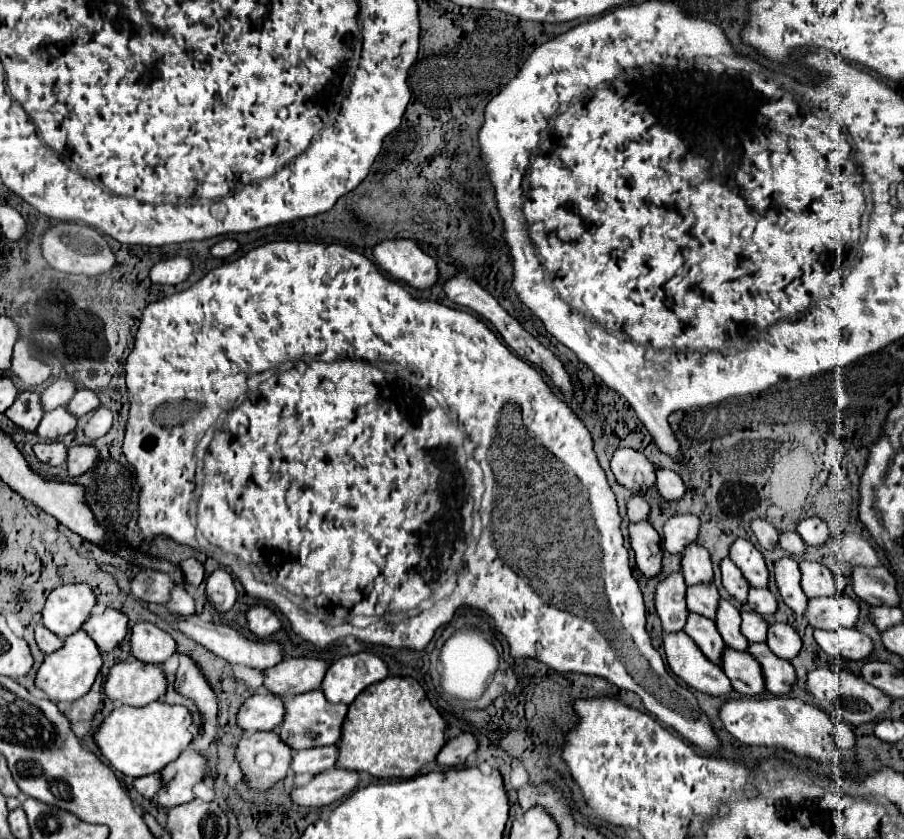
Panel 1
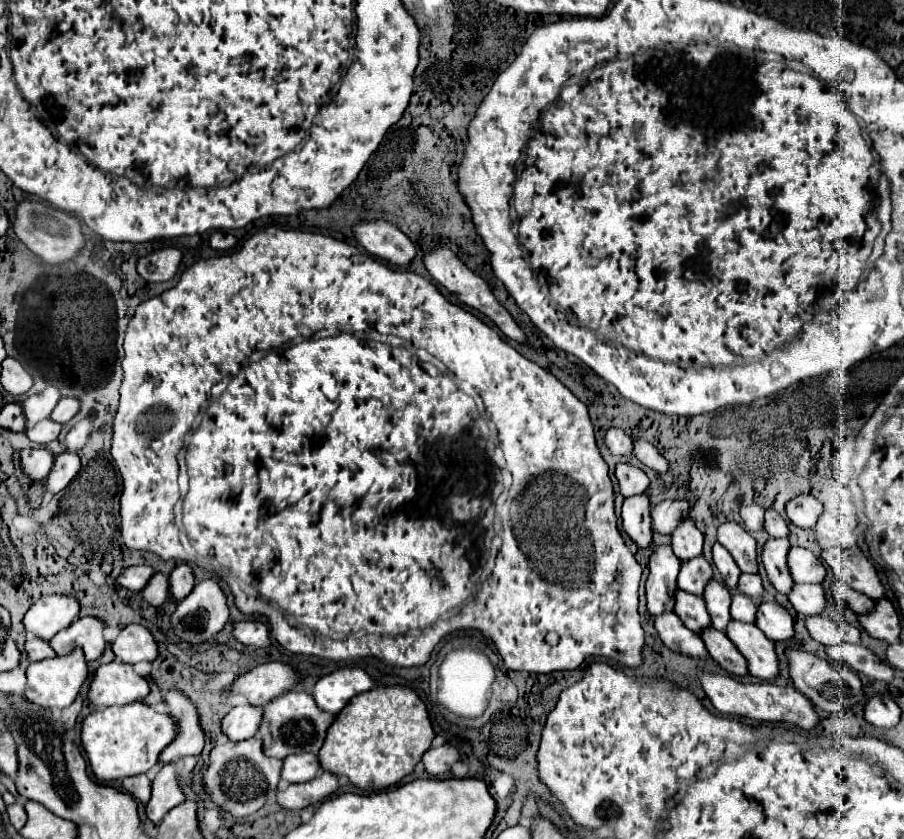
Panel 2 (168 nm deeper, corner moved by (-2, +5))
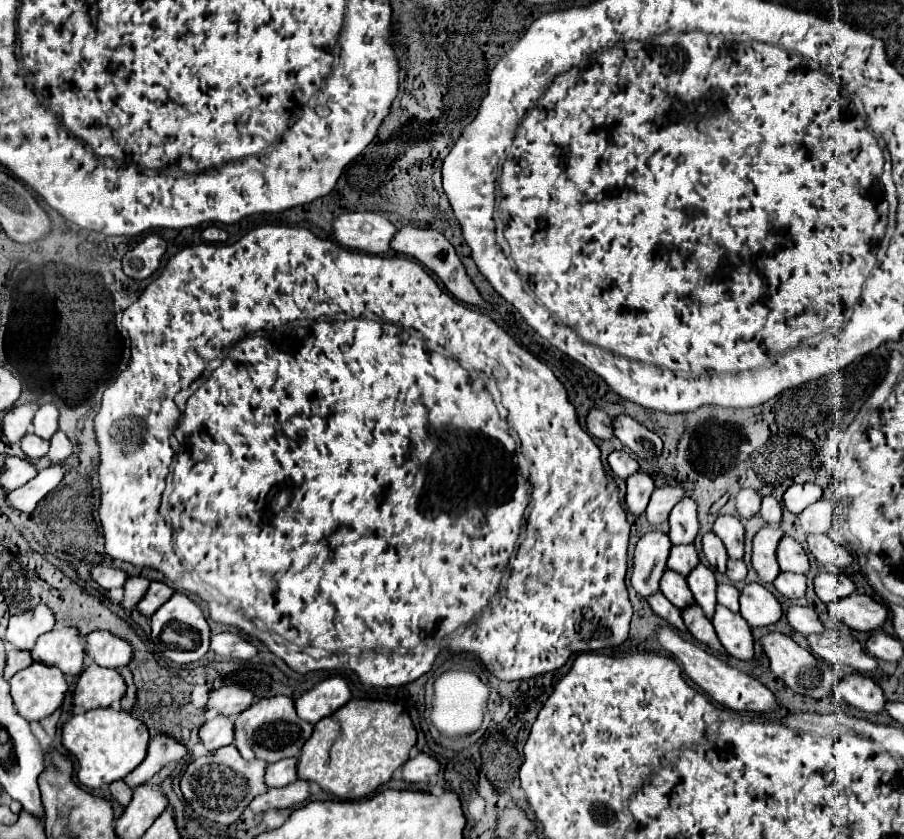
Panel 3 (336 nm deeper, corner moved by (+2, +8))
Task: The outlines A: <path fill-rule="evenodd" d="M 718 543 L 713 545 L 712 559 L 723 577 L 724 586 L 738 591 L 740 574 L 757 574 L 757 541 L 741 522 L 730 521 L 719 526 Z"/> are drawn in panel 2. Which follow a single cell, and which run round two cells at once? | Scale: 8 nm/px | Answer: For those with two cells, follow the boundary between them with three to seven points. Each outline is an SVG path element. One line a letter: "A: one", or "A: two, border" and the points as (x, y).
A: two, border (718, 543), (726, 549), (741, 573)

